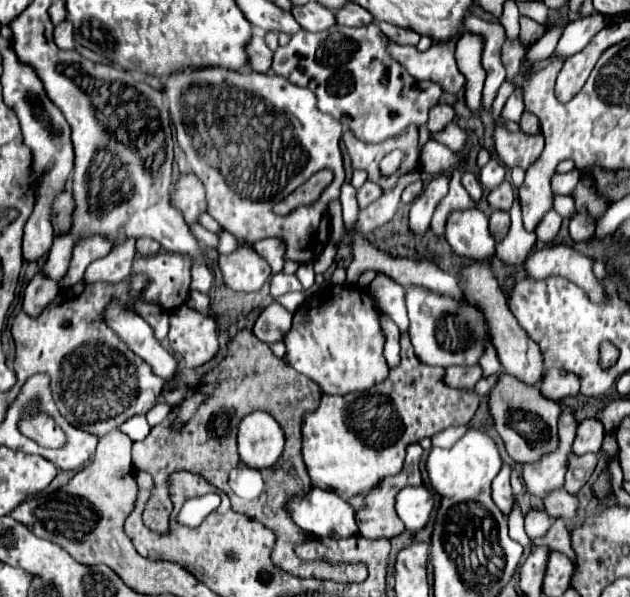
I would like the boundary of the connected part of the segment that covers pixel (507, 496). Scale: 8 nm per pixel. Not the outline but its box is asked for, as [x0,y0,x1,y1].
[492,466,514,514]

